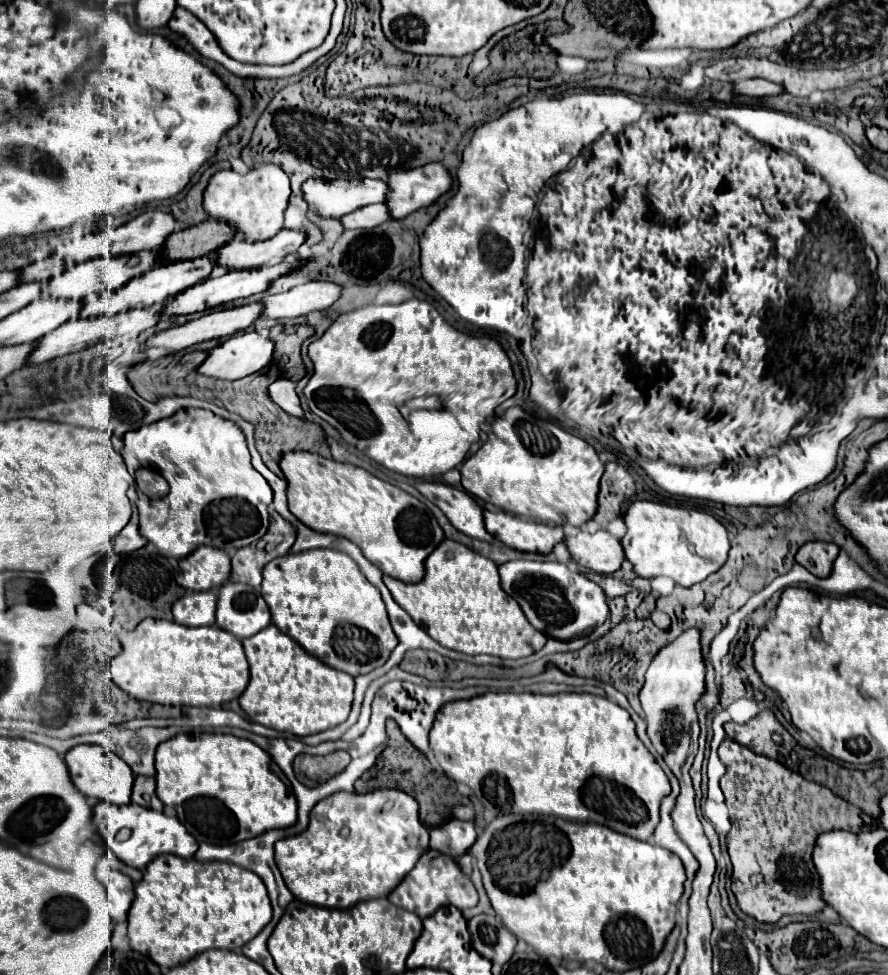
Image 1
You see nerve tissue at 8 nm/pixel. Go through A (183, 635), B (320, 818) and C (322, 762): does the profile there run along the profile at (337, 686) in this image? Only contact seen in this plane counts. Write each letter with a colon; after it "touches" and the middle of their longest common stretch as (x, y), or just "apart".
A: touches (249, 668)
B: apart
C: apart

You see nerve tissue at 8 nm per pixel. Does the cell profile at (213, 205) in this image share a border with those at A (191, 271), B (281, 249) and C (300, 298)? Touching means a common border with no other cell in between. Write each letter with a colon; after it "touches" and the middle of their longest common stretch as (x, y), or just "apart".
A: apart
B: touches (258, 240)
C: apart

